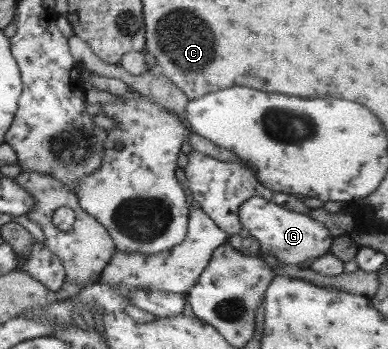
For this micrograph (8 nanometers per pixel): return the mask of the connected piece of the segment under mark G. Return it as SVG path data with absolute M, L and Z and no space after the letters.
M261 197L247 199L239 207L240 224L249 231L250 238L254 237L261 246L261 251L273 255L287 265L299 265L308 259L314 260L329 254L331 243L335 239L323 221L283 207Z

